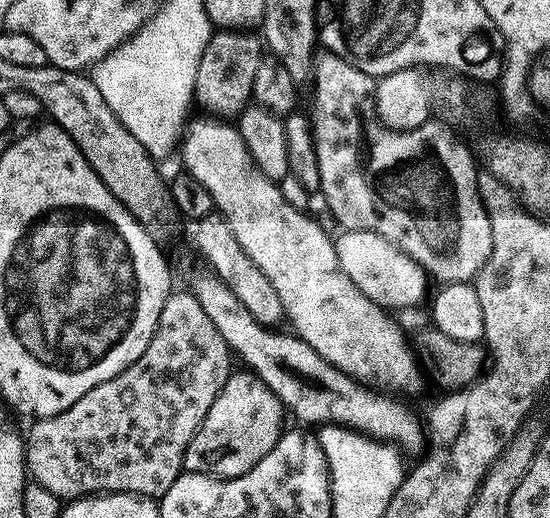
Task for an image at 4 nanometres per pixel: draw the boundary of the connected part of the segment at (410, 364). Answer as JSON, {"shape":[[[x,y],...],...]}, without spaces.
{"shape":[[[207,114],[189,119],[178,148],[178,156],[184,159],[183,171],[194,177],[199,184],[206,186],[212,199],[215,211],[226,218],[234,238],[238,238],[238,246],[250,254],[250,262],[270,278],[270,286],[278,294],[278,302],[282,302],[282,310],[287,323],[292,323],[291,331],[305,340],[326,362],[330,362],[338,370],[342,370],[354,381],[388,394],[396,392],[416,392],[420,388],[420,368],[416,365],[416,356],[408,345],[405,329],[379,304],[362,295],[353,286],[340,269],[336,257],[333,237],[328,237],[307,211],[300,211],[286,202],[277,181],[266,178],[262,170],[250,158],[250,150],[240,137],[239,127],[224,118]]]}

